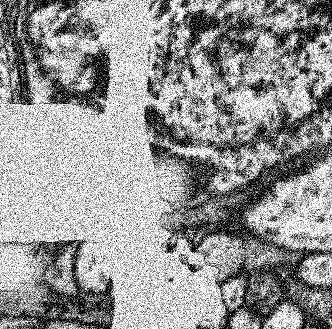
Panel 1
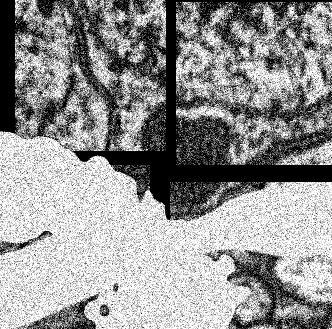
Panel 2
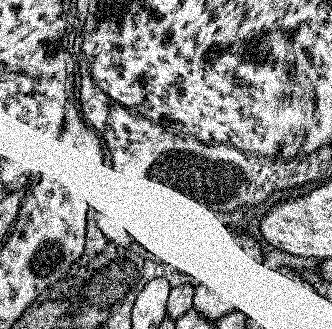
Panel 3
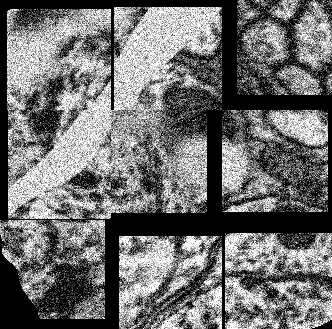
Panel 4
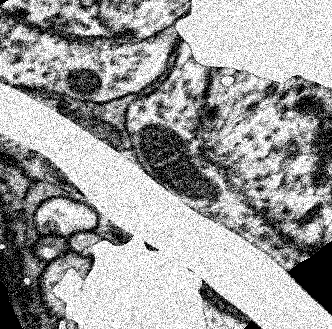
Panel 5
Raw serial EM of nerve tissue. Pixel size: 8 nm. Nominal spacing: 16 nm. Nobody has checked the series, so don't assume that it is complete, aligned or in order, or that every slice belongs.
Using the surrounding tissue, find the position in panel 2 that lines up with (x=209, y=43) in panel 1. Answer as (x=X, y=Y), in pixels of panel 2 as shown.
(x=220, y=20)

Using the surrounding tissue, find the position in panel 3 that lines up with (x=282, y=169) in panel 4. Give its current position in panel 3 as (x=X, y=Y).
(x=115, y=272)

